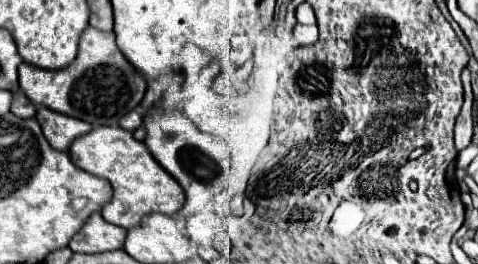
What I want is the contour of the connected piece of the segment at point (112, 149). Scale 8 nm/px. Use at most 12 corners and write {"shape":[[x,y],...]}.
{"shape":[[119,126],[73,140],[77,168],[111,182],[101,208],[133,228],[173,216],[183,188]]}

